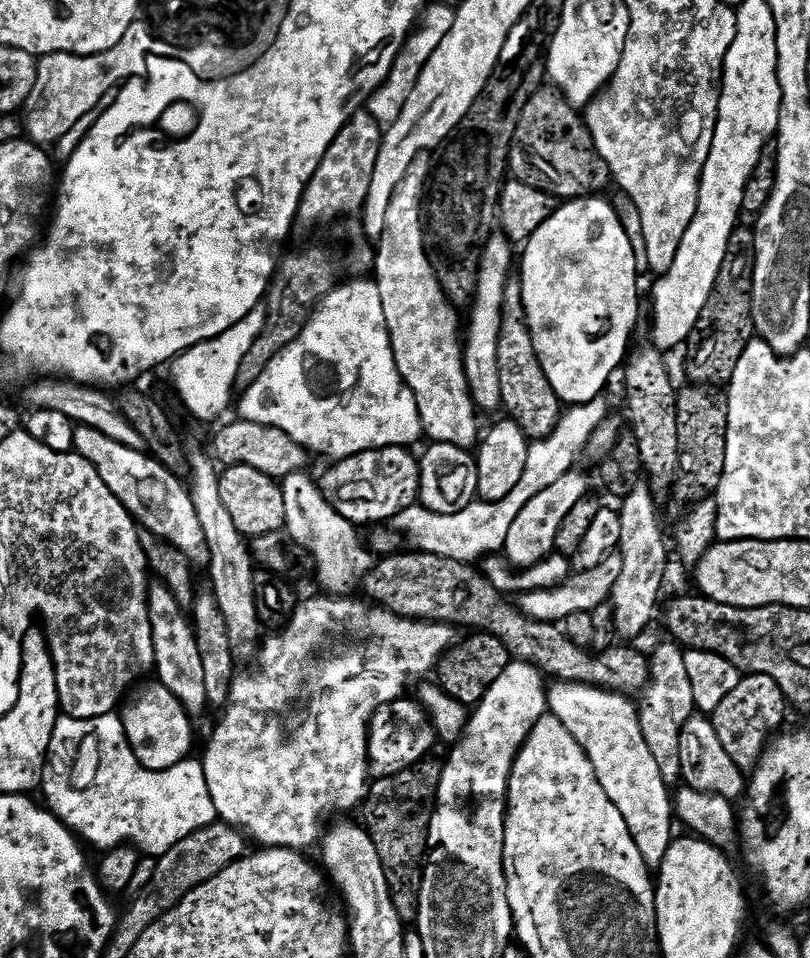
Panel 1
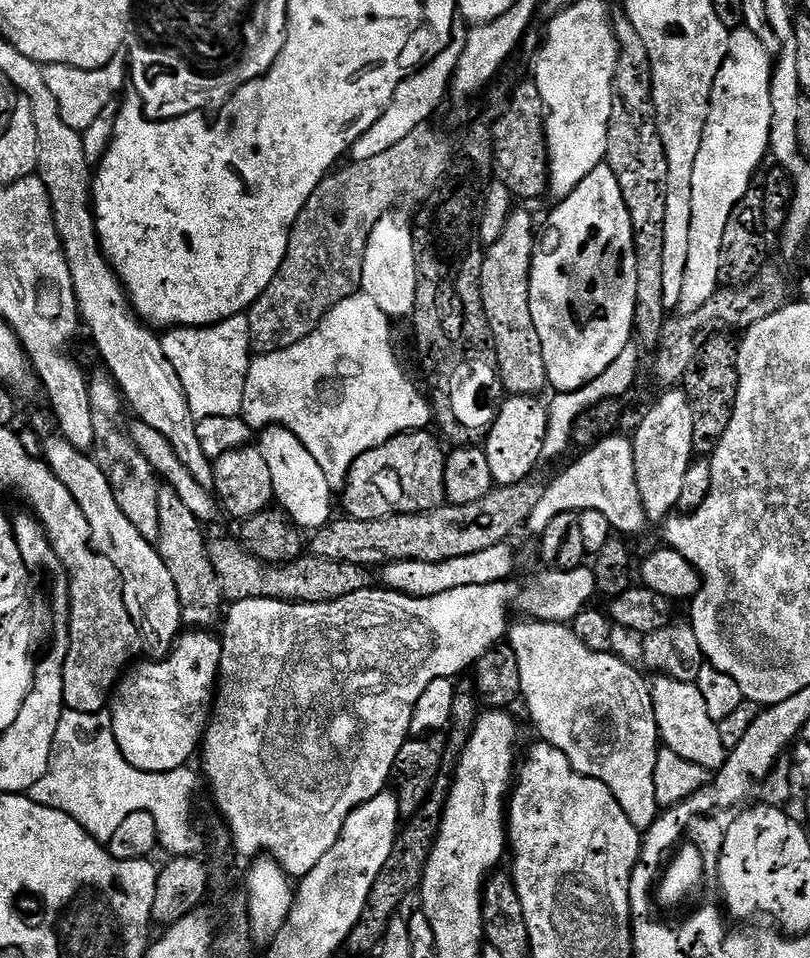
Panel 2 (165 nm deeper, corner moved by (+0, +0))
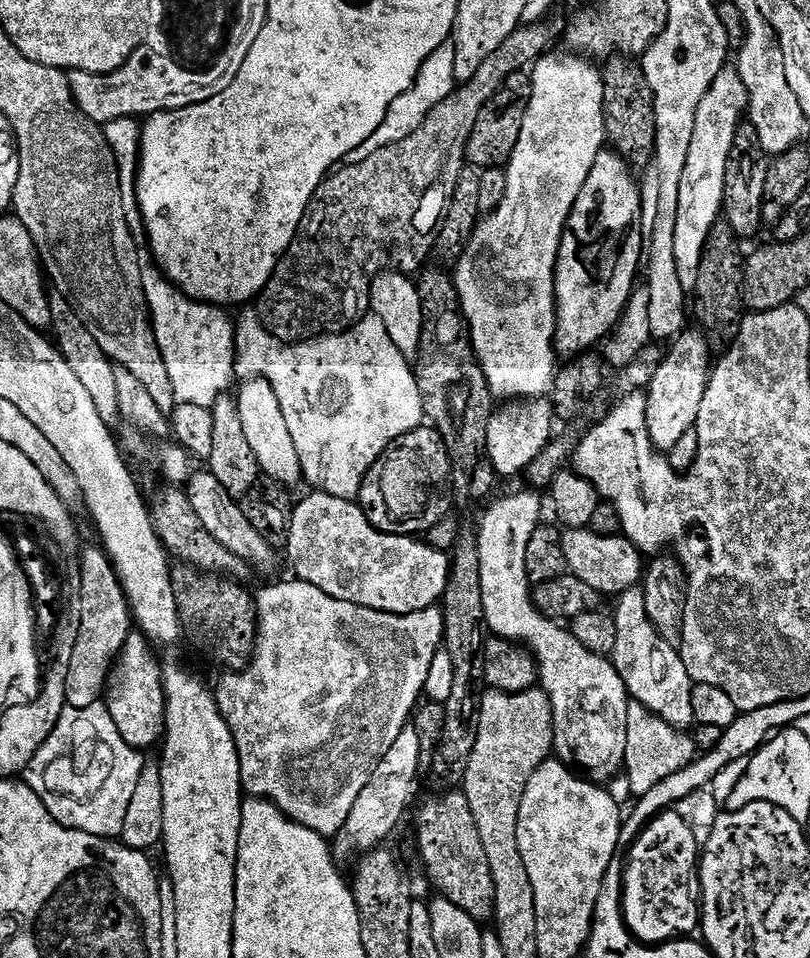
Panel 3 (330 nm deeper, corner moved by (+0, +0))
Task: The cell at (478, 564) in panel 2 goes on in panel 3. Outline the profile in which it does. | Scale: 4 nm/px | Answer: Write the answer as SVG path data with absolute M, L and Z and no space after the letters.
M319 490L310 494L293 507L286 533L288 558L297 579L316 586L339 601L354 602L355 605L399 616L418 613L439 603L448 585L451 569L451 557L443 549L433 548L415 537L379 531L366 518L359 503L353 500L334 498Z

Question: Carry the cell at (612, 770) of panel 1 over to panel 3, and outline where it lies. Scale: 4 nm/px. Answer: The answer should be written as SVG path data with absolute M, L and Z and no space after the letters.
M527 491L516 492L492 505L482 520L480 532L477 531L484 618L492 636L502 636L506 640L519 642L536 657L539 687L548 693L552 703L554 714L552 746L555 755L565 764L575 766L585 777L596 782L608 782L624 767L630 703L628 687L625 686L624 680L609 657L599 656L586 650L586 646L582 646L582 642L578 642L578 638L574 638L563 623L548 620L537 610L532 600L532 583L526 566L528 557L526 549L530 538L537 535L539 531L538 522L542 514L542 502L539 493Z

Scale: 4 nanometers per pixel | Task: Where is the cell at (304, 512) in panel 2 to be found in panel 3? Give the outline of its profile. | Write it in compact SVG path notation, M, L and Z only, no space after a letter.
M248 378L243 382L245 384L236 396L236 405L242 418L242 431L250 441L250 450L254 450L254 458L258 458L261 473L272 479L269 481L280 486L301 483L302 469L298 458L298 446L294 446L294 438L290 438L290 429L286 427L282 406L278 406L278 396L274 394L270 382L259 378Z

